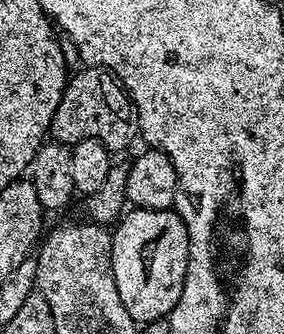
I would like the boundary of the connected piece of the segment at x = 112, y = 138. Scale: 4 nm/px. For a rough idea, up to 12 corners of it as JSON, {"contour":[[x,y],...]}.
{"contour":[[73,72],[51,136],[96,137],[110,151],[137,140],[136,106],[111,72]]}

